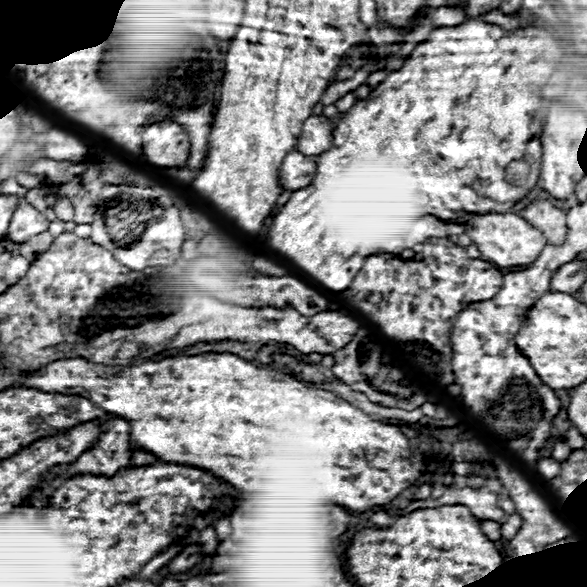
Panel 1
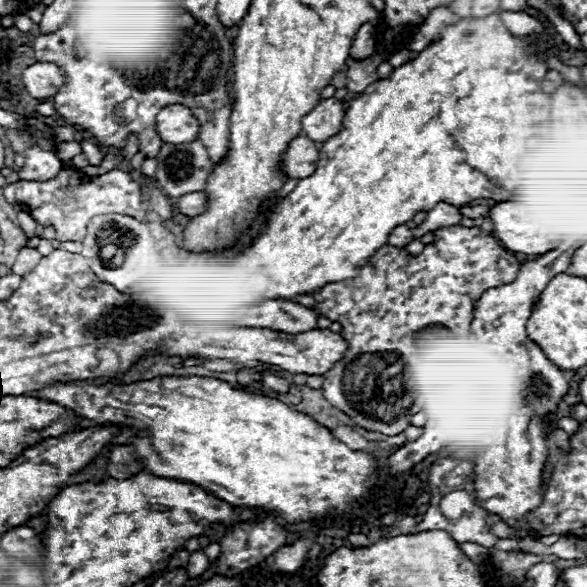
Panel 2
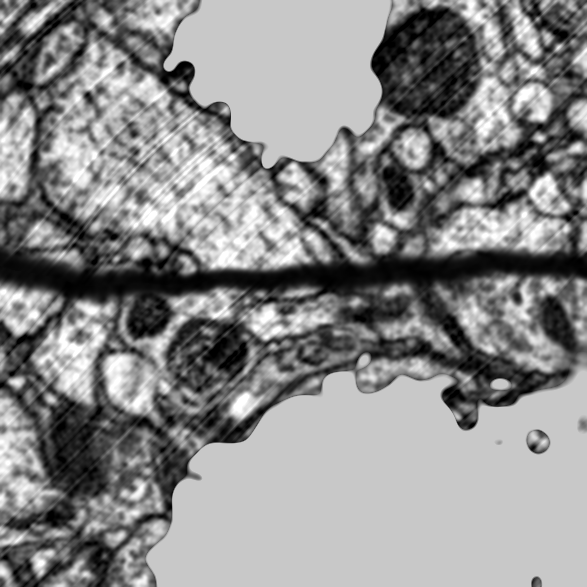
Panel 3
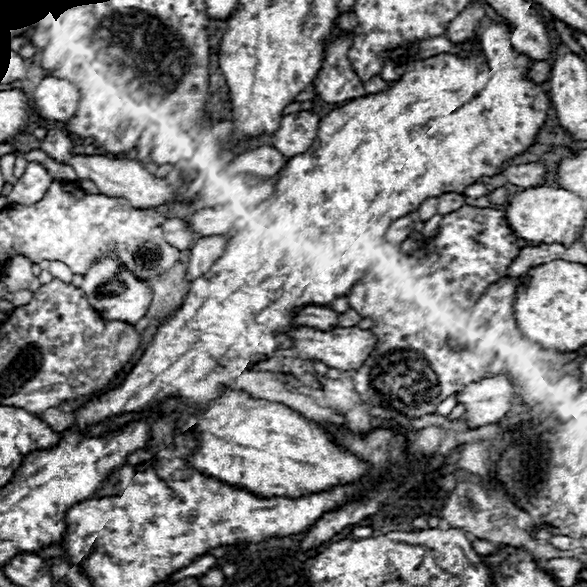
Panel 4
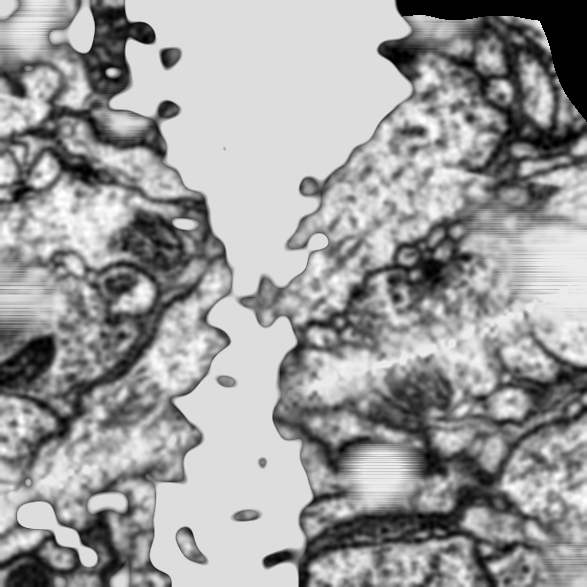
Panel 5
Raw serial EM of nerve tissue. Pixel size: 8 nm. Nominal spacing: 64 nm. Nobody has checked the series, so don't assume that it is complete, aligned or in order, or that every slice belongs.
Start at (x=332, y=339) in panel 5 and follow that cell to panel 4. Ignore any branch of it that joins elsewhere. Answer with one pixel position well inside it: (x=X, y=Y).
(x=313, y=317)

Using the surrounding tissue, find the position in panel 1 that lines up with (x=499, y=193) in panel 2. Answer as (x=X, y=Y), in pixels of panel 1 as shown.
(x=486, y=209)

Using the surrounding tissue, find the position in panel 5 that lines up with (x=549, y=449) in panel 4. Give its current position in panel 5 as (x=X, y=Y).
(x=558, y=456)

